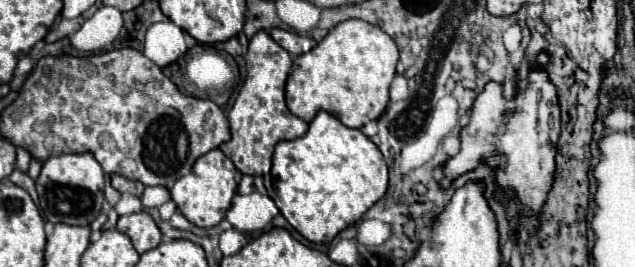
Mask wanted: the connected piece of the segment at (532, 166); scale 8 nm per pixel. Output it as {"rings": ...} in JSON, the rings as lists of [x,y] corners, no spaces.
{"rings":[[[539,51],[535,55],[535,65],[521,79],[523,85],[517,87],[511,99],[505,97],[501,83],[485,83],[485,89],[477,95],[471,107],[469,123],[459,133],[461,151],[455,157],[447,159],[447,163],[443,165],[443,177],[439,181],[439,185],[447,189],[459,175],[475,171],[481,163],[491,167],[499,185],[495,199],[505,209],[509,209],[511,203],[521,203],[517,217],[511,217],[509,221],[517,221],[517,231],[527,235],[533,235],[539,229],[539,215],[547,201],[547,193],[553,187],[557,169],[555,155],[557,139],[561,133],[561,107],[557,87],[547,73],[549,61],[551,55],[547,51]]]}

